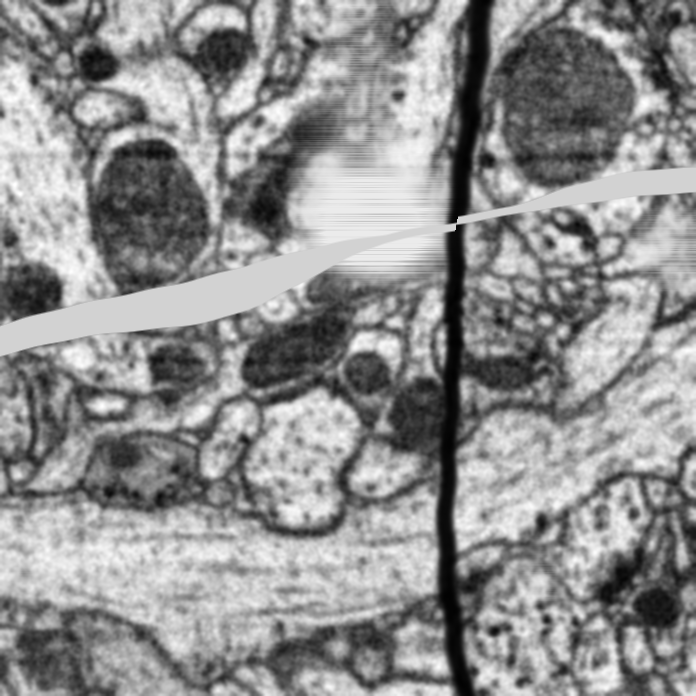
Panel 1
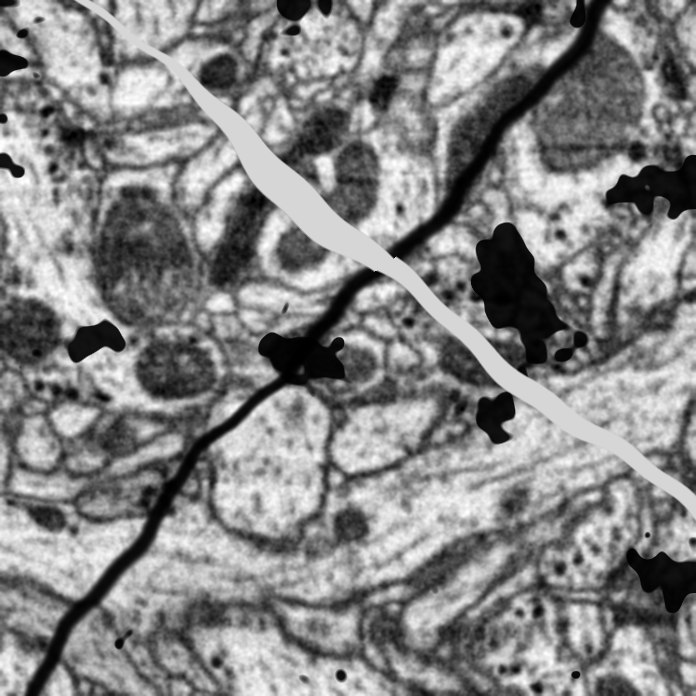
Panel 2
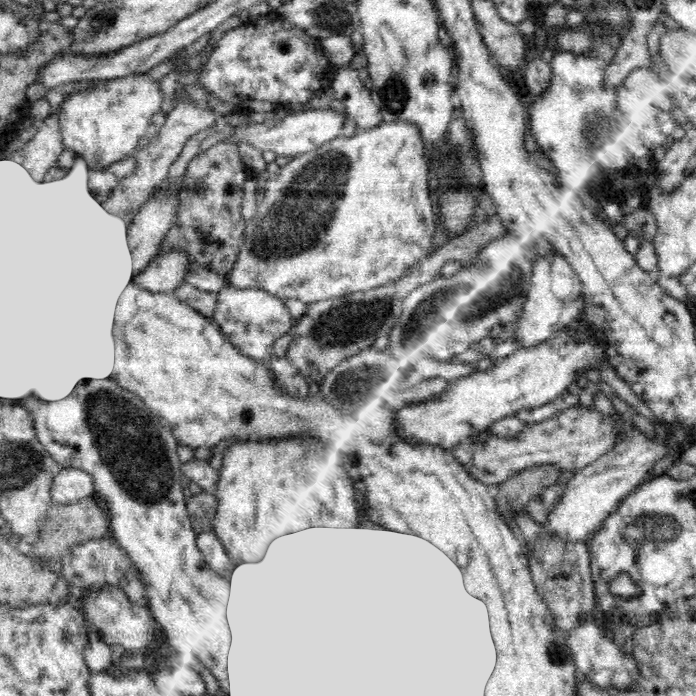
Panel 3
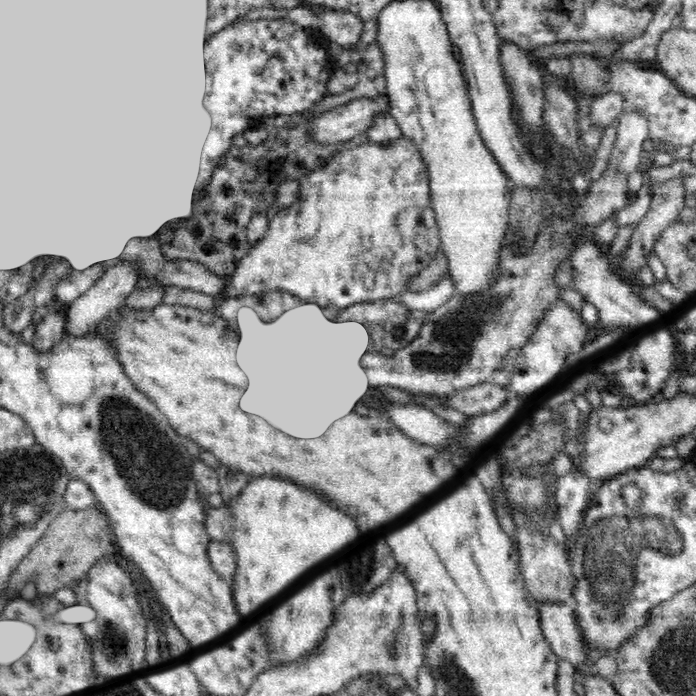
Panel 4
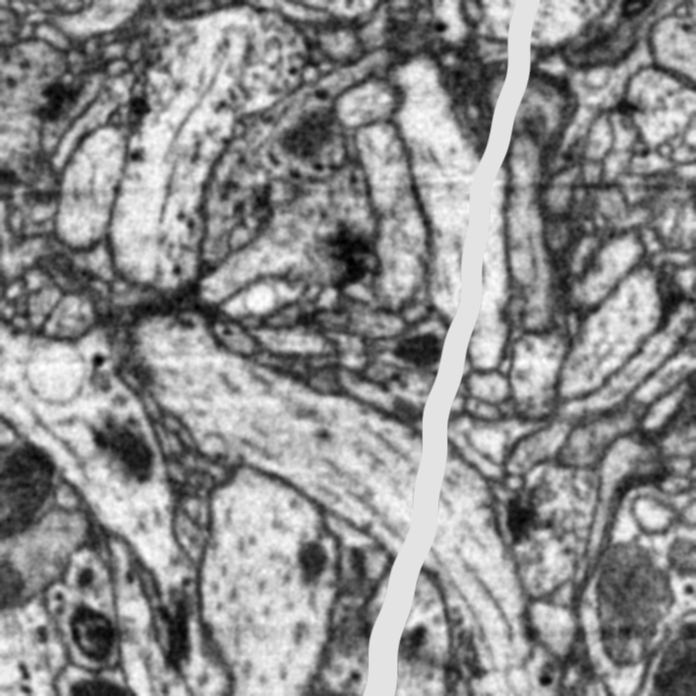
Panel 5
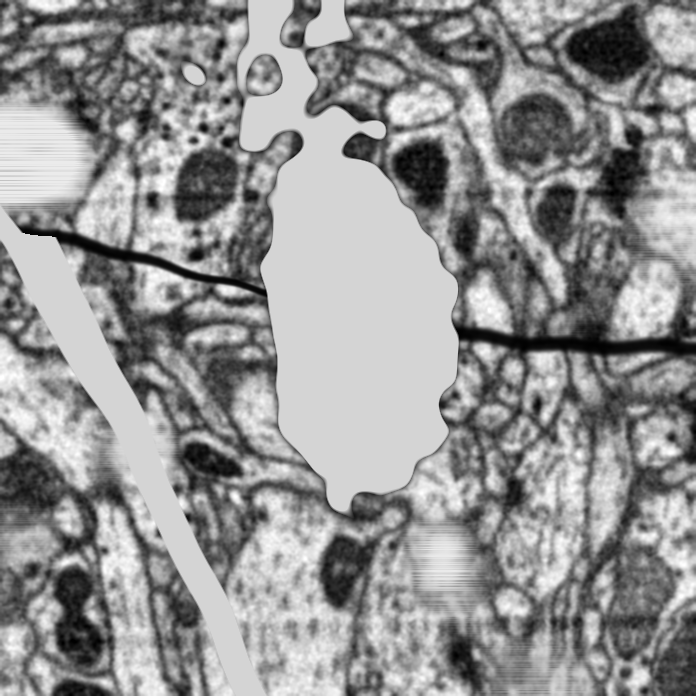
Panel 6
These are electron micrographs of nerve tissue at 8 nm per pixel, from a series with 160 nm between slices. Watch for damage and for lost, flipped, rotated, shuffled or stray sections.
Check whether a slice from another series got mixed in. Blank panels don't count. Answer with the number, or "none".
none

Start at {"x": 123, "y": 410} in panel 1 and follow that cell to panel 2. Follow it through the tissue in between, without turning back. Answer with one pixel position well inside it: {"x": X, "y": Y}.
{"x": 70, "y": 421}

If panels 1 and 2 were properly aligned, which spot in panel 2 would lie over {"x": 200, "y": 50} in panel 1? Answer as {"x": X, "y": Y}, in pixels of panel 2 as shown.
{"x": 203, "y": 67}

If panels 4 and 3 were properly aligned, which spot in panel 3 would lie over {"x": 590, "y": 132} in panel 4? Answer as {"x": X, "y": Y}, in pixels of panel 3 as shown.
{"x": 579, "y": 128}

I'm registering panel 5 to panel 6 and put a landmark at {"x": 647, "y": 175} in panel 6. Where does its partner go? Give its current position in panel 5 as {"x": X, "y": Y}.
{"x": 643, "y": 173}

